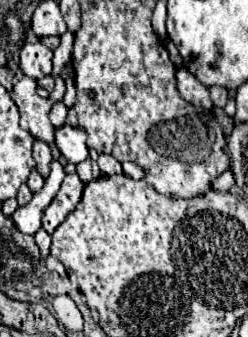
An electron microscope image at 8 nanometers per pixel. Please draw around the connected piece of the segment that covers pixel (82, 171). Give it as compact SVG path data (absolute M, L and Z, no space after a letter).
M87 158L85 162L81 162L81 164L77 166L77 176L87 184L87 182L91 182L91 180L97 180L97 178L101 176L101 170L99 170L97 162L93 162L91 158Z

